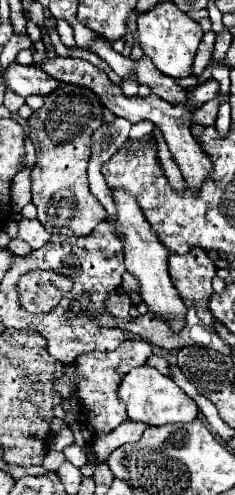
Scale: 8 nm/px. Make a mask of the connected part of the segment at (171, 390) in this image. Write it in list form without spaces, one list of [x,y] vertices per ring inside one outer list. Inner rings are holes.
[[[142,365],[132,369],[118,389],[120,399],[126,403],[128,419],[142,421],[148,425],[166,425],[166,423],[190,423],[198,415],[198,407],[194,399],[190,399],[170,377],[162,375],[158,369],[150,365]]]

